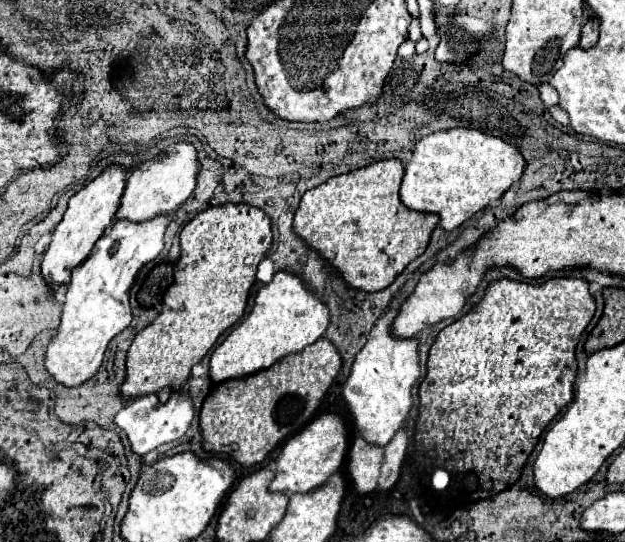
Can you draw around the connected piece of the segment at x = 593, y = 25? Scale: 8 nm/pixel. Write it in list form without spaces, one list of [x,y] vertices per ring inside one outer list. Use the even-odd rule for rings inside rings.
[[[589,17],[581,29],[581,41],[579,47],[593,47],[599,37],[599,21],[597,17]]]

